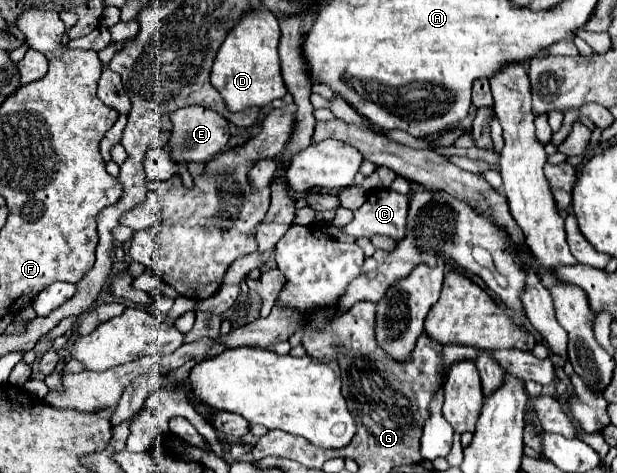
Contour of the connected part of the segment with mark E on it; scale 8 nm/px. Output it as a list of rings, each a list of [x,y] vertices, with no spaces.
[[[190,105],[190,107],[174,111],[172,125],[174,125],[174,131],[170,137],[170,149],[172,149],[170,155],[180,165],[184,165],[184,161],[200,161],[202,163],[208,157],[216,157],[230,139],[228,121],[220,113],[200,107],[200,105]]]

